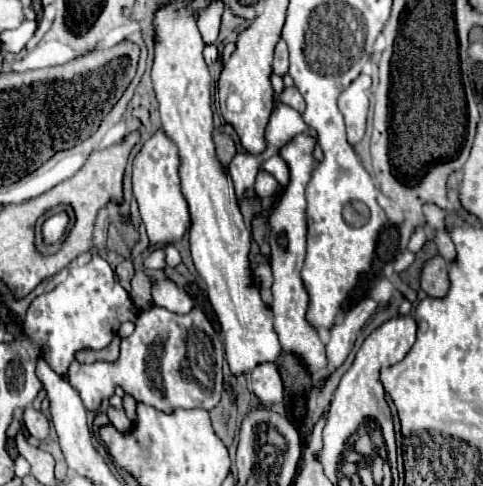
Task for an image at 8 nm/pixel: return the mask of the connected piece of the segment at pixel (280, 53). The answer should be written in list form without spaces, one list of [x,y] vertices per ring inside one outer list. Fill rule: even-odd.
[[[284,38],[278,40],[276,50],[274,50],[274,72],[284,76],[288,72],[288,46],[284,44]]]

